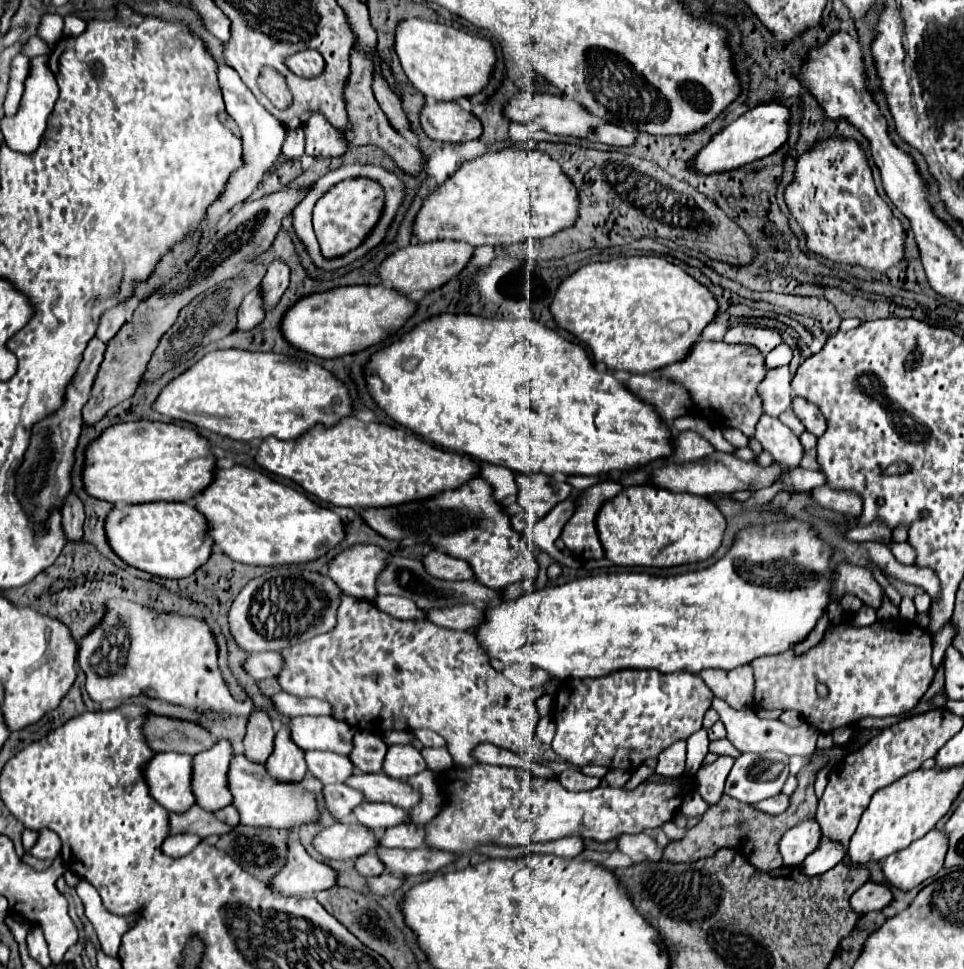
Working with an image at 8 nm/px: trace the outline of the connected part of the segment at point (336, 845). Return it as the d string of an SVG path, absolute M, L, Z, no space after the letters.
M335 822L313 838L313 848L331 860L353 860L377 848L377 836L365 826Z

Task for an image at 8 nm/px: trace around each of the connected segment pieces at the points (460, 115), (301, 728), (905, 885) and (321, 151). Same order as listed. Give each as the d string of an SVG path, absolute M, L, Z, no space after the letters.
M425 100L421 114L421 128L431 140L465 142L481 136L481 122L471 112L455 102Z
M297 716L291 718L291 740L304 750L347 756L351 752L353 730L335 722L331 716Z
M929 830L907 848L887 856L881 862L881 870L891 886L911 890L941 870L945 852L947 836L941 830Z
M313 114L305 124L305 152L309 156L341 156L347 150L347 142L343 140L341 132L329 124L329 120L323 114Z

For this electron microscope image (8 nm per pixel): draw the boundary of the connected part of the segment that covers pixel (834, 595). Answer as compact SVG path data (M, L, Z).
M837 564L835 570L837 570L835 582L829 590L831 602L839 602L845 594L855 594L865 604L879 608L883 590L867 568L861 568L855 564Z

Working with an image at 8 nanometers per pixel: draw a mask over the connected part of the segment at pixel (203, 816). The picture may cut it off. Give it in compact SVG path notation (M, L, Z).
M191 806L187 812L181 812L181 814L169 812L169 836L191 832L191 834L197 834L199 838L207 838L211 834L225 834L227 830L233 830L233 828L219 822L211 812L205 812L199 806Z

